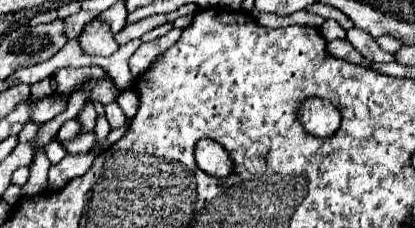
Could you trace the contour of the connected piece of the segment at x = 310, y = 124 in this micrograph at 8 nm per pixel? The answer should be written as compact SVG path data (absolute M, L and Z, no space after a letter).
M305 100L301 106L301 124L313 136L327 138L339 128L341 116L339 110L327 100Z

